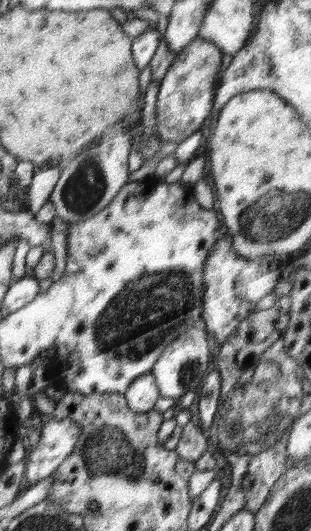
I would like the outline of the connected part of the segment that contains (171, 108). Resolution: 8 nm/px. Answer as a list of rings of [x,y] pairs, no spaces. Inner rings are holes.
[[[196,38],[188,47],[175,55],[172,65],[159,83],[156,102],[155,132],[164,142],[180,143],[190,133],[198,131],[204,119],[210,115],[214,102],[214,83],[220,73],[222,51],[208,38]]]

